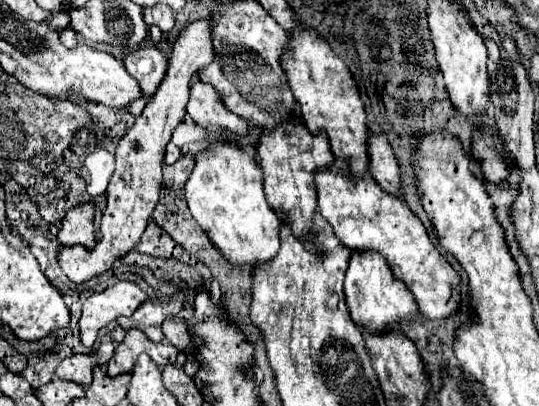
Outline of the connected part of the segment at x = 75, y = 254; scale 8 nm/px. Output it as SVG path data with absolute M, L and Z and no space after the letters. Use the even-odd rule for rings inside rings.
M201 19L187 29L181 31L173 45L171 61L167 75L163 83L159 85L157 93L151 97L151 101L145 105L143 113L135 119L135 125L127 129L127 133L121 137L115 157L117 167L111 175L109 187L107 187L107 209L103 213L101 221L101 239L97 241L93 251L77 247L65 247L61 245L57 249L57 261L63 273L73 283L85 283L93 277L103 275L111 269L111 265L127 255L141 239L149 217L159 201L159 189L161 189L161 167L163 167L163 155L165 145L171 141L173 129L183 121L185 105L189 101L189 83L191 77L203 67L213 61L213 43L211 43L211 19Z

